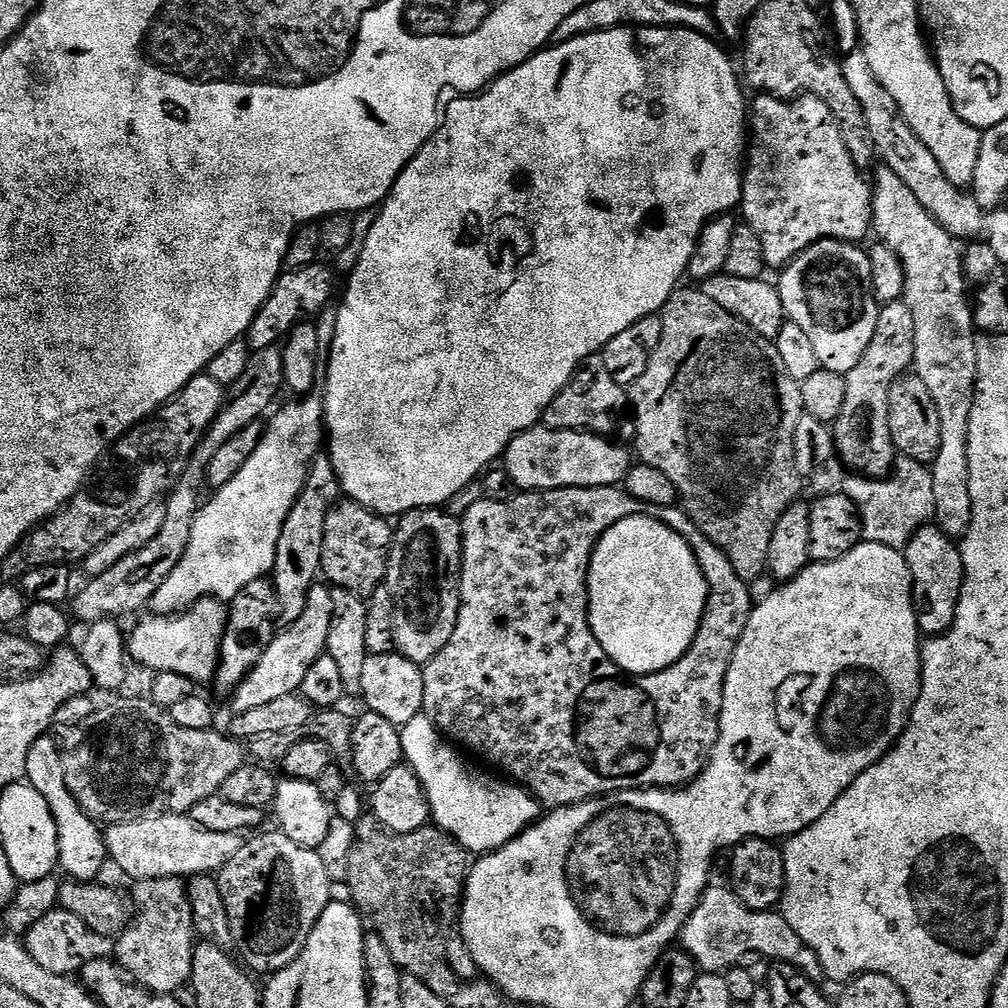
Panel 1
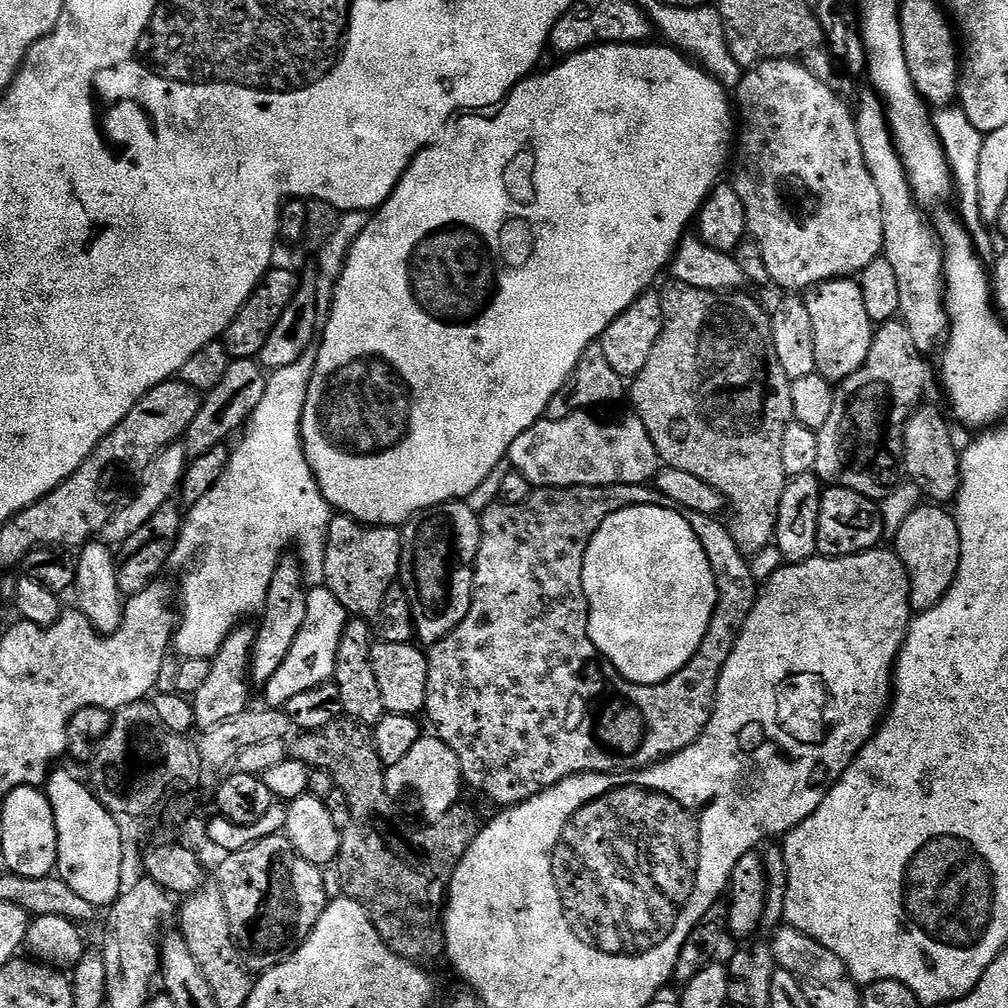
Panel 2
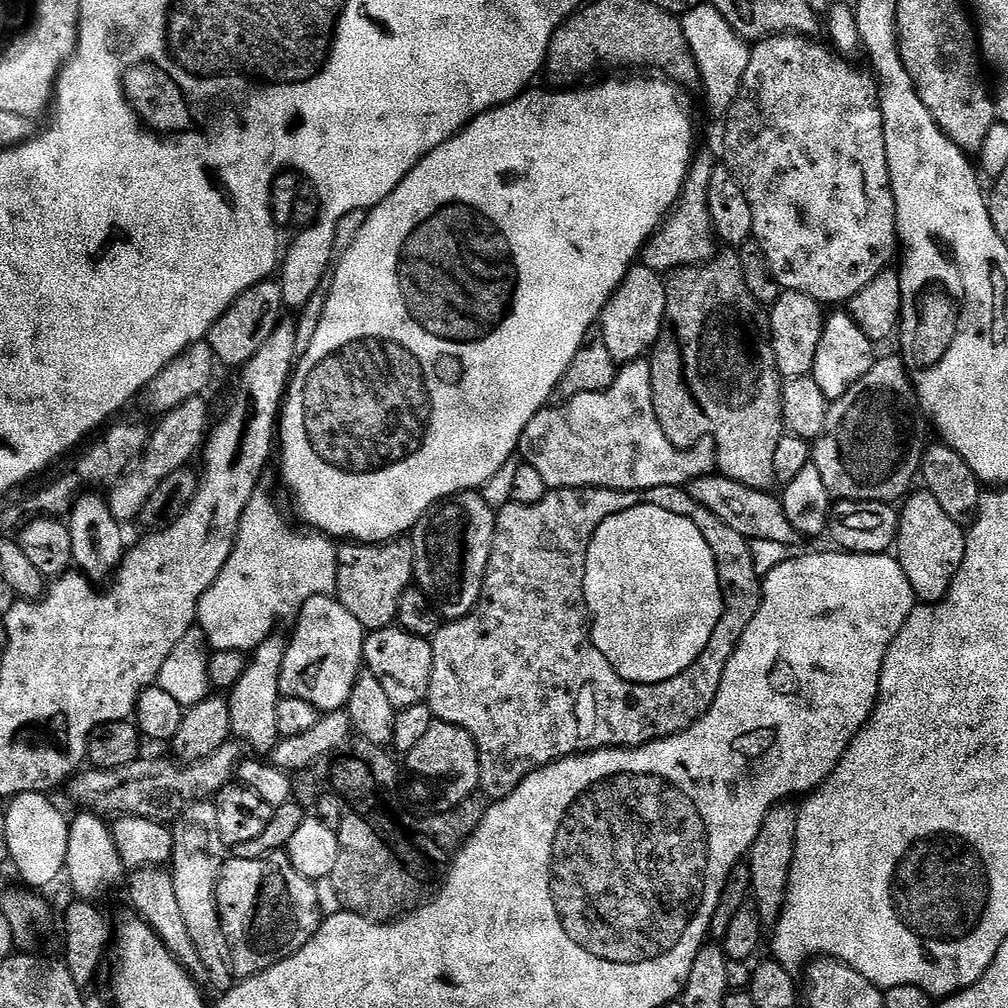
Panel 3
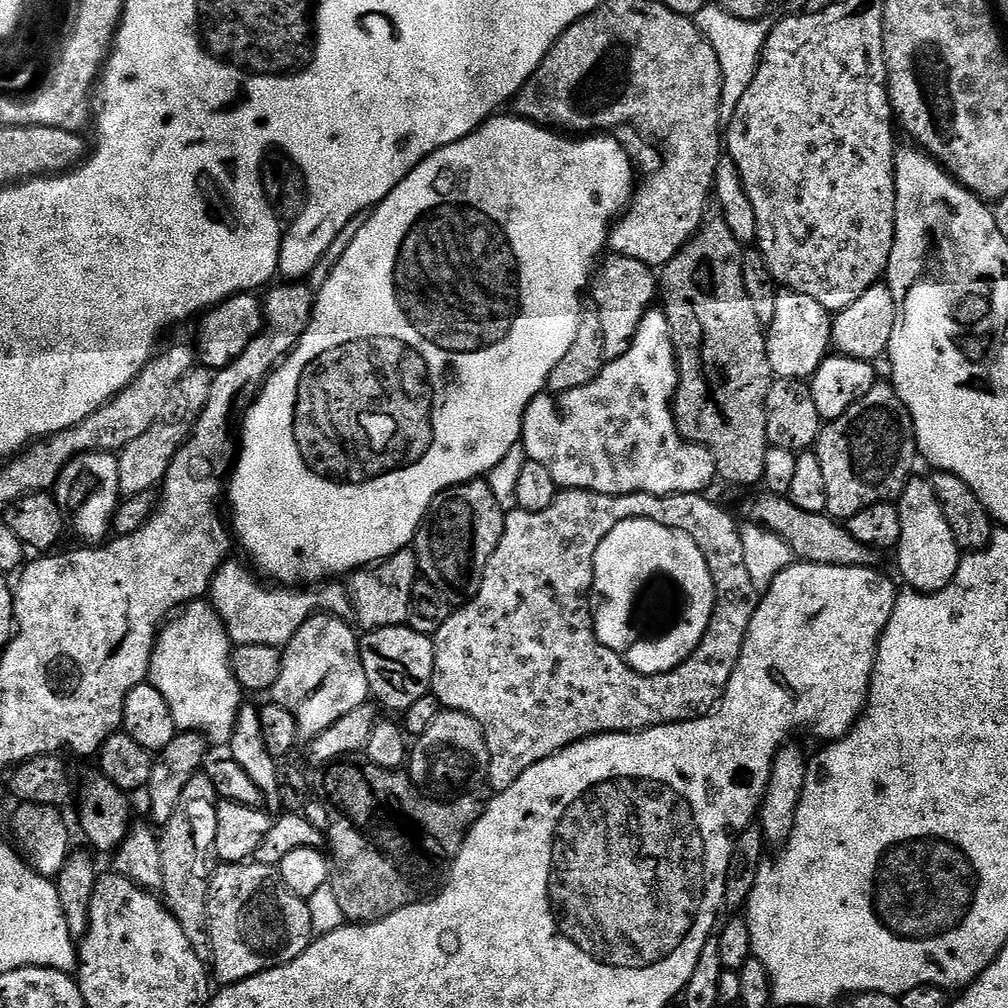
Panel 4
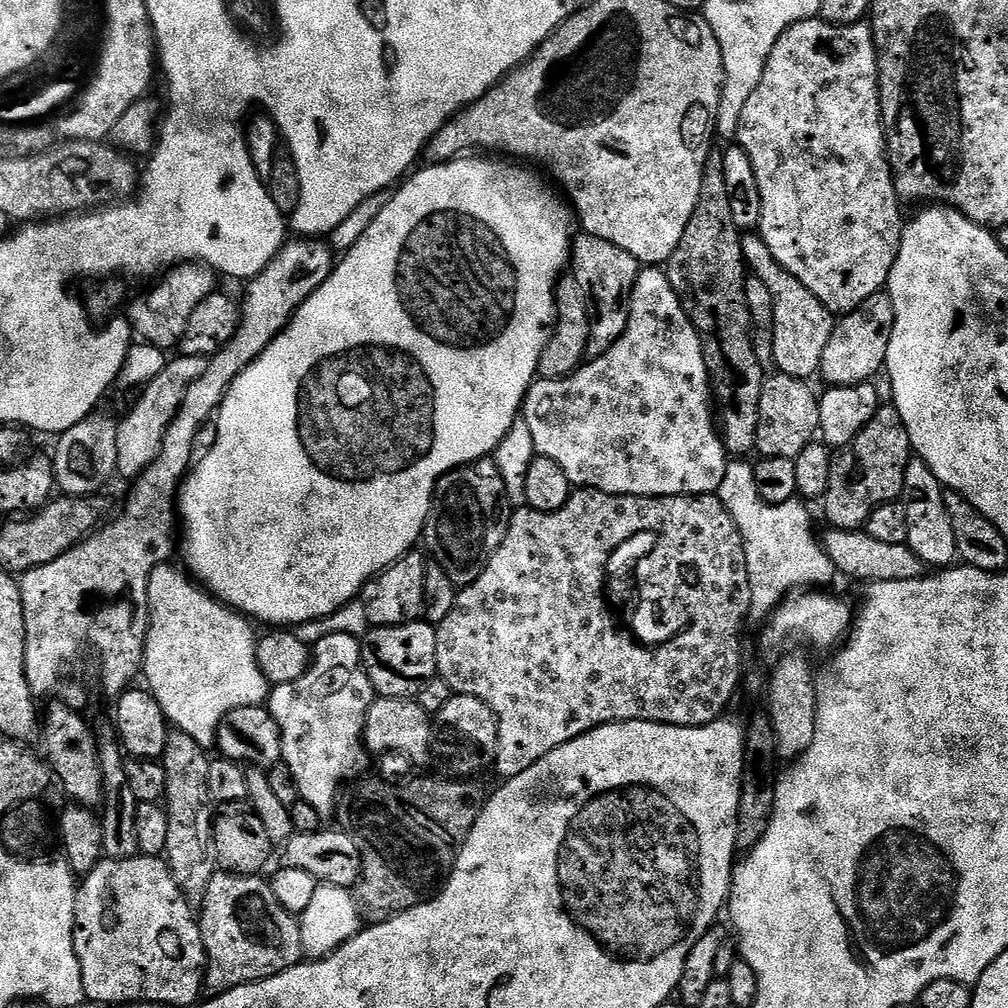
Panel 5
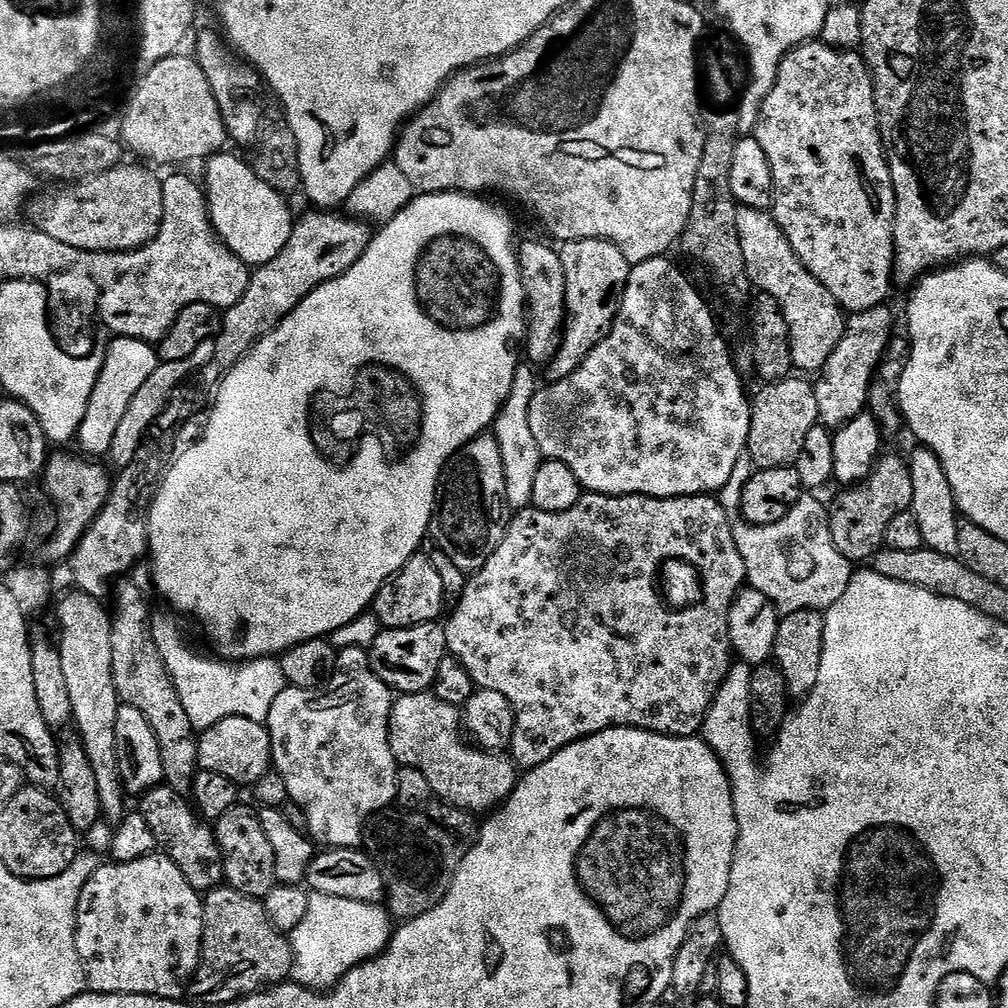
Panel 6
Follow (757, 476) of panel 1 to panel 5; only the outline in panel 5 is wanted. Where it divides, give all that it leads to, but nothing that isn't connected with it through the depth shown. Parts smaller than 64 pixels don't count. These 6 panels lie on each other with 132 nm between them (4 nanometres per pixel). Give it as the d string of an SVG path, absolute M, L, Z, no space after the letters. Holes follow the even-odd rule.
M720 154L709 156L706 166L704 167L704 177L702 178L702 194L698 194L698 206L694 210L694 214L690 218L690 226L686 226L686 234L682 234L682 242L678 242L678 250L674 250L674 254L668 259L666 271L670 278L670 286L674 286L674 290L678 294L678 298L682 302L682 306L686 310L686 314L692 319L692 325L698 330L700 341L704 347L704 357L706 358L706 366L708 367L708 377L711 380L714 389L714 400L718 405L718 428L722 433L724 447L729 453L736 458L744 458L756 447L756 435L758 434L758 418L760 417L760 399L762 398L762 390L764 389L764 381L766 379L766 371L760 365L760 356L756 353L756 344L752 341L752 332L754 333L754 325L752 315L746 306L746 290L744 289L744 281L746 279L746 265L744 263L744 255L742 254L742 232L736 227L734 222L734 214L730 214L730 194L726 194L726 170L724 169L724 157Z

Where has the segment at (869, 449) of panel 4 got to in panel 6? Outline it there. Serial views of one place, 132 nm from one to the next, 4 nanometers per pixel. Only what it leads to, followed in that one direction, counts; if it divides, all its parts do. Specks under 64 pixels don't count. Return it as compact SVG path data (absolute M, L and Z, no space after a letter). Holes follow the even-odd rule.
M881 455L872 472L858 484L845 487L827 505L830 537L838 553L851 562L871 561L884 547L886 526L898 514L909 511L914 498L914 486L910 482L908 461L902 455Z

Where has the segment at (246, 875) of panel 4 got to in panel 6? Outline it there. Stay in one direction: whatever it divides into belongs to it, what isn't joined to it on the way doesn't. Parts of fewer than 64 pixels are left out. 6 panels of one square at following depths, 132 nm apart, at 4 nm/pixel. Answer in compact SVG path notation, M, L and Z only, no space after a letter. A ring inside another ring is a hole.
M221 886L203 897L204 941L200 964L190 985L190 996L204 1004L226 1006L243 996L252 996L269 986L283 984L292 975L289 937L268 921L263 900Z

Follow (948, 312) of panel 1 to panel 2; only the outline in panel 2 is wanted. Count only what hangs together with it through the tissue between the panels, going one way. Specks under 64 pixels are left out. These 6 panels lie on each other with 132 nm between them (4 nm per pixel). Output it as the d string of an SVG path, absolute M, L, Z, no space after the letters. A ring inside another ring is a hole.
M865 86L860 92L860 105L855 105L856 129L858 142L862 142L862 154L878 186L878 194L882 197L882 222L884 226L884 251L886 262L890 262L894 275L898 277L898 302L900 303L899 319L910 330L918 350L925 354L941 347L942 341L948 335L948 310L944 307L944 250L940 247L940 237L932 227L925 209L916 202L916 195L908 181L906 170L902 166L902 158L892 141L892 132L888 129L888 114L877 95L875 88Z

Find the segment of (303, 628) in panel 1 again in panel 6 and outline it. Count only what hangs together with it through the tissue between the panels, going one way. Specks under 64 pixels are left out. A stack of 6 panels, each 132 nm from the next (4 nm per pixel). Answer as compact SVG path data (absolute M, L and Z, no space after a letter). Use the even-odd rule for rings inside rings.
M363 648L339 649L338 668L340 673L333 675L330 683L323 690L293 688L288 686L285 691L279 694L278 698L274 700L266 723L268 725L268 733L270 734L270 742L272 743L272 762L274 770L278 774L282 774L282 779L286 782L289 801L298 806L302 806L302 814L306 814L306 822L308 823L307 835L320 846L327 845L327 847L330 848L354 848L363 841L366 835L364 827L367 825L370 817L373 814L380 814L376 812L382 811L388 803L393 803L393 801L396 800L396 773L398 771L398 765L394 754L390 750L390 738L388 737L388 723L390 722L390 714L392 713L394 693L392 689L386 686L386 682L382 682L372 673L371 668L368 666L367 651Z

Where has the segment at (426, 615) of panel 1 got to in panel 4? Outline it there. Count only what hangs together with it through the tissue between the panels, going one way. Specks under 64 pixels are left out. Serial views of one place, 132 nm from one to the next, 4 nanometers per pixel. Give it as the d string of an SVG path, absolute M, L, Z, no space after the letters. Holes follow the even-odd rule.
M487 479L467 480L464 484L455 484L438 494L428 507L427 514L416 531L414 551L416 561L420 564L419 575L429 580L436 589L451 602L453 606L463 606L478 594L480 579L484 576L486 562L490 562L490 554L498 546L504 533L505 512L498 506L494 494L490 491Z

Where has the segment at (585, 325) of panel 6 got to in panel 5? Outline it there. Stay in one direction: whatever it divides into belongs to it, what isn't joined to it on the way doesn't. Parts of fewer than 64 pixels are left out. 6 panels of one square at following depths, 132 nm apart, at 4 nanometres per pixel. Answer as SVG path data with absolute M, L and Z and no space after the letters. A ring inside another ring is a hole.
M580 234L570 245L570 272L578 278L578 286L586 293L588 303L588 321L590 322L590 342L588 356L595 358L606 354L618 338L626 330L628 307L634 290L634 282L641 270L641 263L635 260L626 250L618 250L614 242L605 242L602 238L594 238Z

